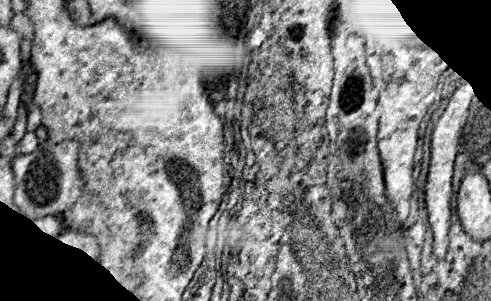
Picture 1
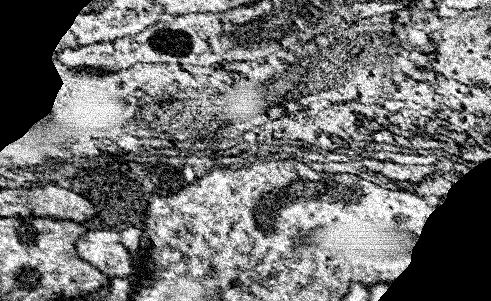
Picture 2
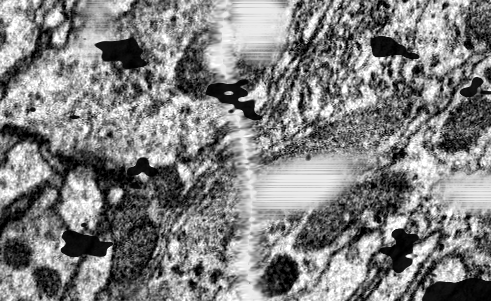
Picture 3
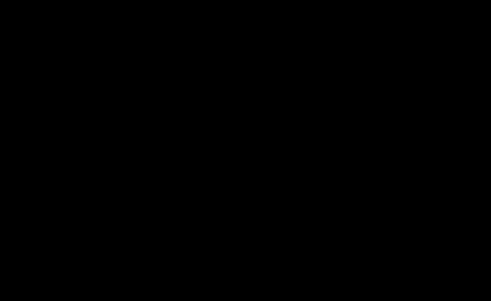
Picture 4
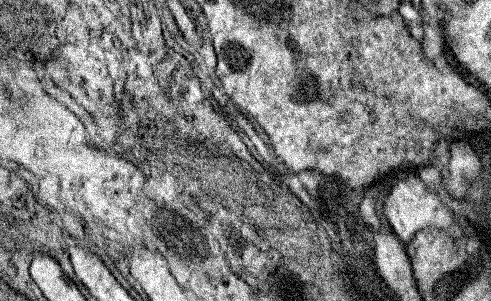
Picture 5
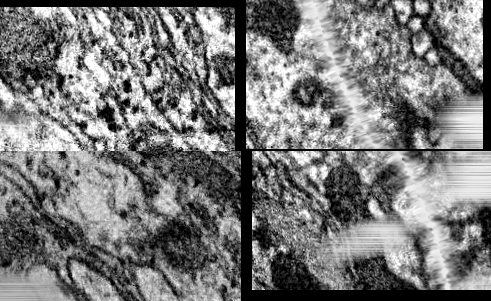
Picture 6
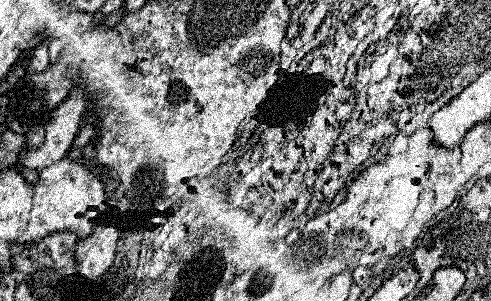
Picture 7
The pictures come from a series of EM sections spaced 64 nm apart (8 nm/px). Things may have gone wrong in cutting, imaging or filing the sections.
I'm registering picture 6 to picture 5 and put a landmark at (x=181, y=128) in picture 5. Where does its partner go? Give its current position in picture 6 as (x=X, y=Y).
(x=172, y=140)

